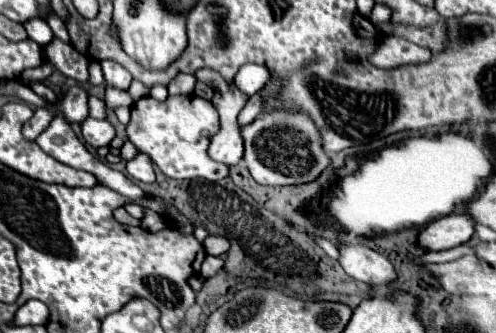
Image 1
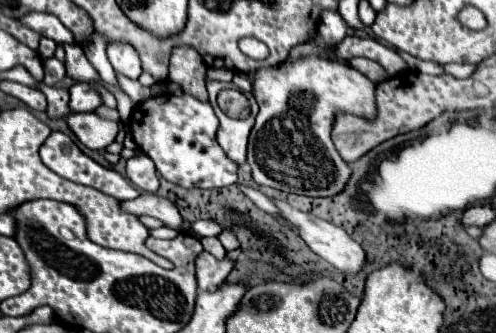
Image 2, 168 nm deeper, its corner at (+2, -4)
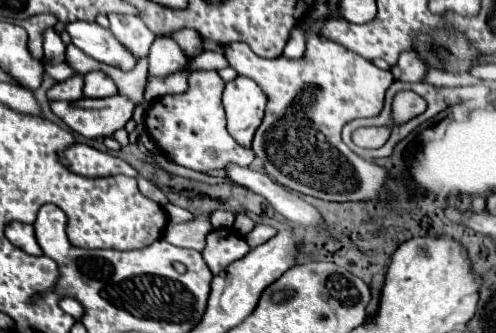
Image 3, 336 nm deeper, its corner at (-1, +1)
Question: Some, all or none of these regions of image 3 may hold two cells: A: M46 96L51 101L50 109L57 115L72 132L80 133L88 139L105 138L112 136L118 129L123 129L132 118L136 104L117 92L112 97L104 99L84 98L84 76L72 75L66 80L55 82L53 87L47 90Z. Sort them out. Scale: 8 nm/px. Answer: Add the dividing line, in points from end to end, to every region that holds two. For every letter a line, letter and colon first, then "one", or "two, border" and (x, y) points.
A: two, border (83, 98), (72, 101), (53, 100), (51, 102)

